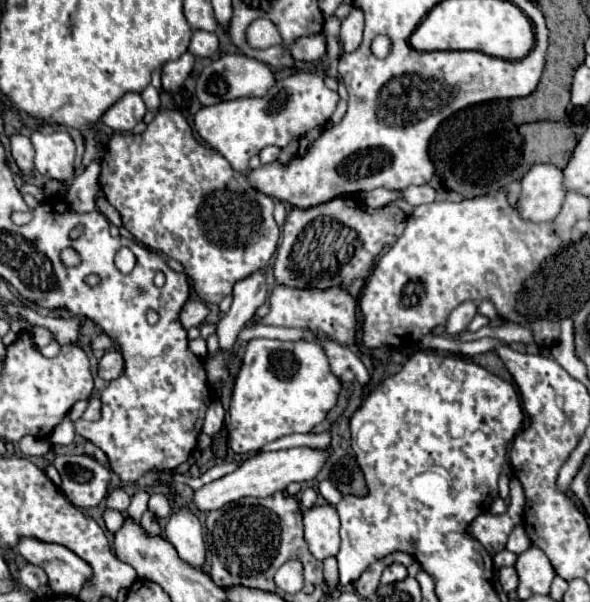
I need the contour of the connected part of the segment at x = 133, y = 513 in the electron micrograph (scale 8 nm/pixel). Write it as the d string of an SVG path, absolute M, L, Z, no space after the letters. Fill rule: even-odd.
M139 491L133 499L131 499L131 505L127 509L127 517L133 521L133 523L139 523L141 521L141 515L147 511L147 499L149 495L145 491Z

